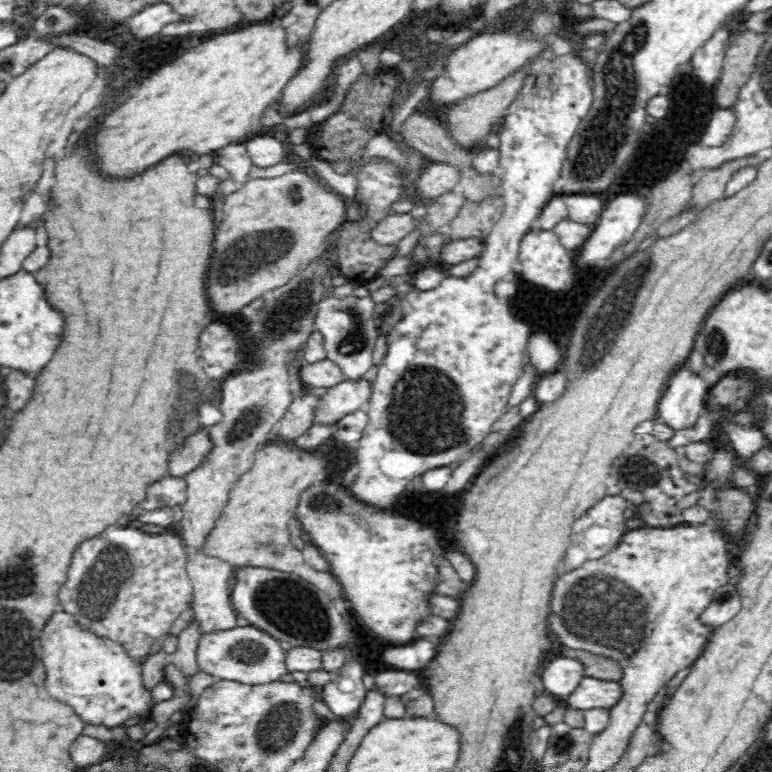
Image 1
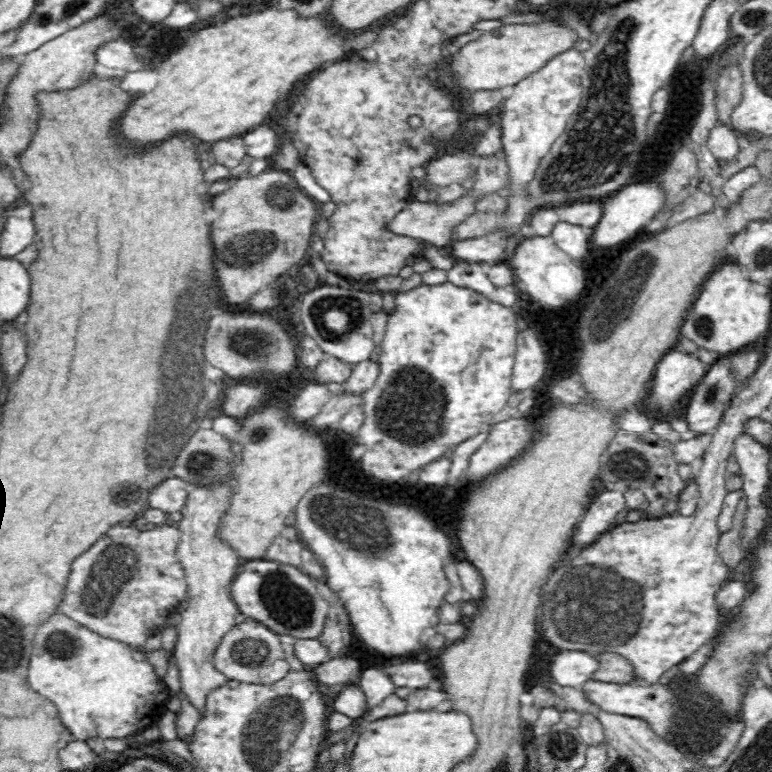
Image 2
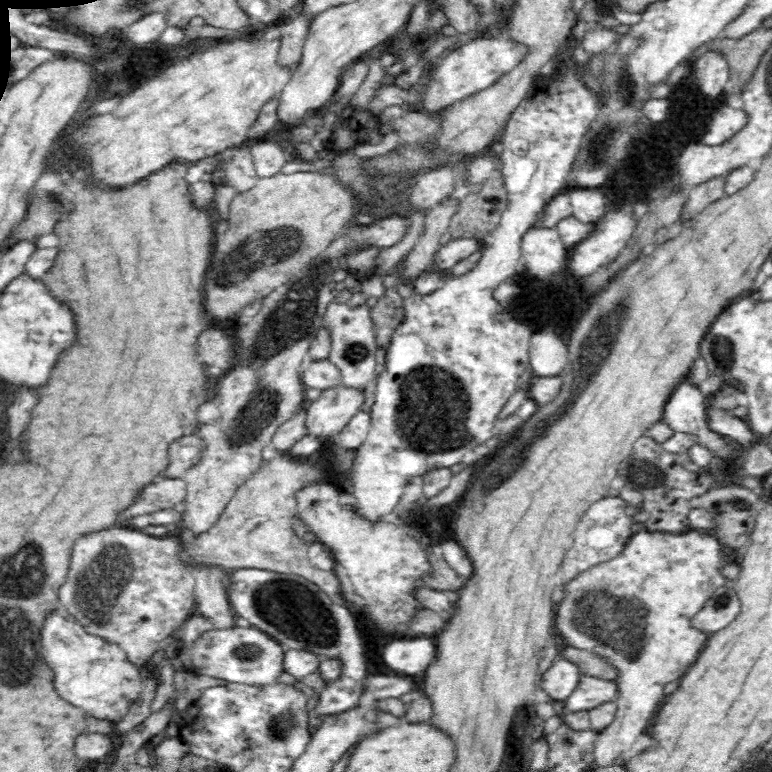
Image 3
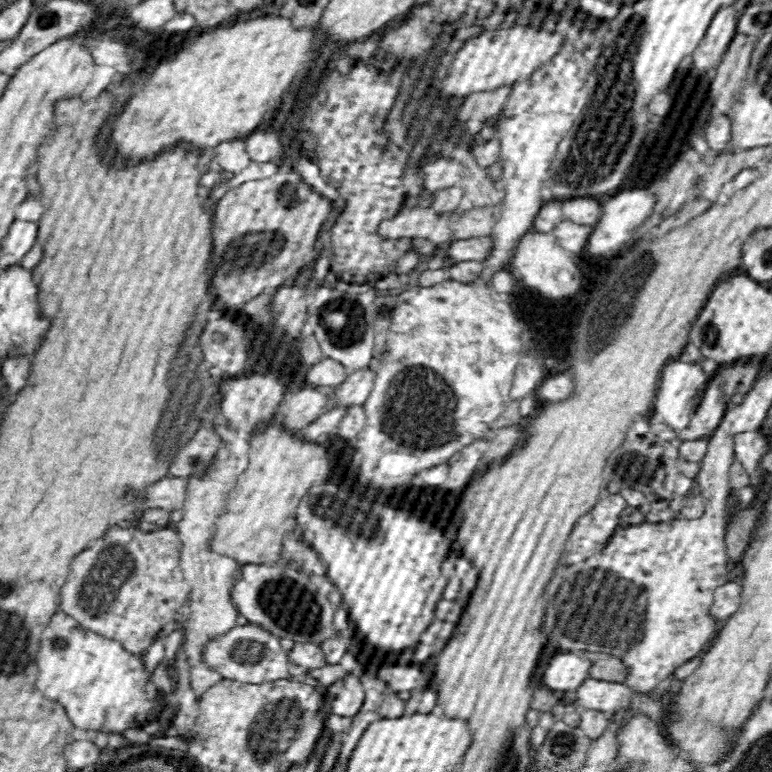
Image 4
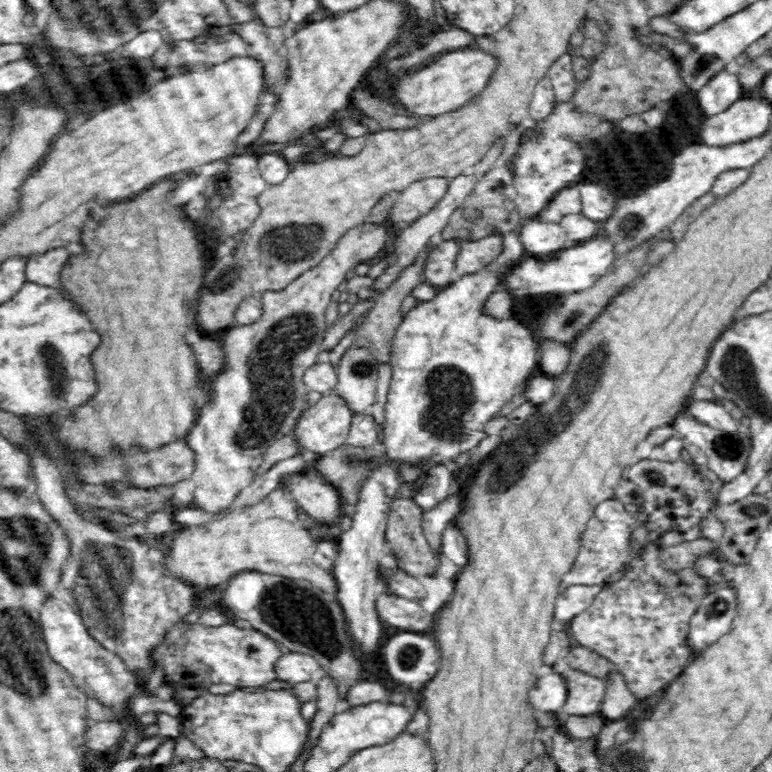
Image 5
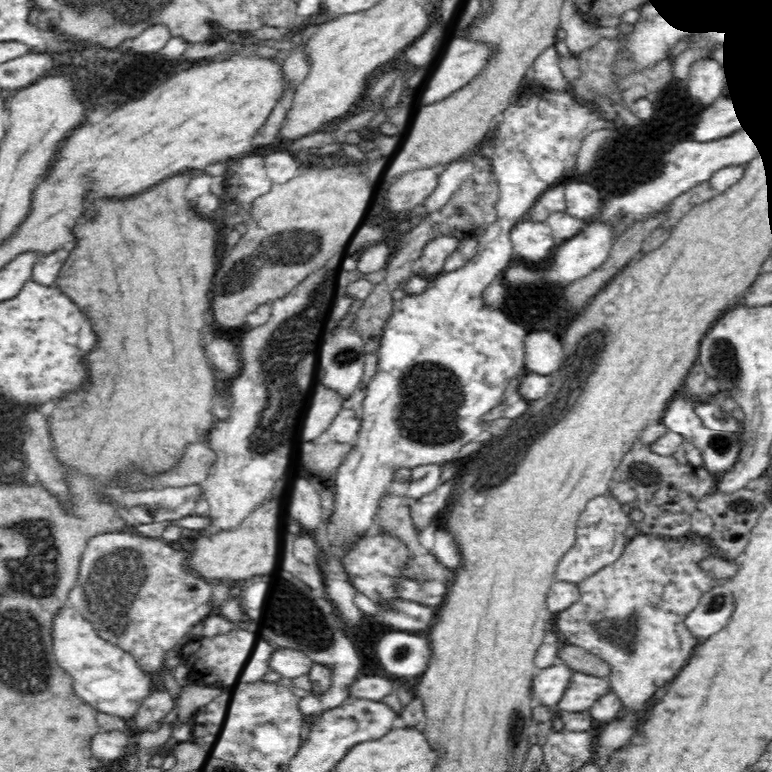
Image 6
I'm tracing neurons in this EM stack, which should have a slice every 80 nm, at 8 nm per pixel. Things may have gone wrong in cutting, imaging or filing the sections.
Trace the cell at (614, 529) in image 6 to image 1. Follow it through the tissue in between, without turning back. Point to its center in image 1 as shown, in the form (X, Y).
(594, 536)

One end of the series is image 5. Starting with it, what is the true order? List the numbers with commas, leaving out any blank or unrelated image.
5, 6, 3, 1, 4, 2

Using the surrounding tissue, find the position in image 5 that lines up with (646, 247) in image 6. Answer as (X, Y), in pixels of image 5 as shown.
(654, 250)

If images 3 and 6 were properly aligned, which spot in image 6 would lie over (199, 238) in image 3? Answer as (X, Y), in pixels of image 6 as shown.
(207, 241)

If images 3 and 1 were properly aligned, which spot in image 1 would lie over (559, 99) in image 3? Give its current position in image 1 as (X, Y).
(559, 99)

